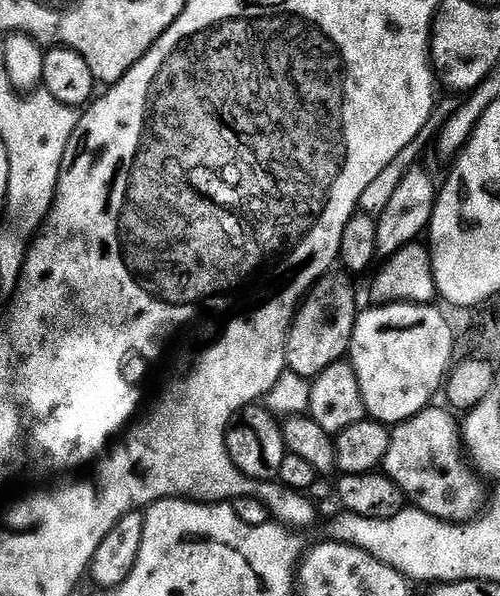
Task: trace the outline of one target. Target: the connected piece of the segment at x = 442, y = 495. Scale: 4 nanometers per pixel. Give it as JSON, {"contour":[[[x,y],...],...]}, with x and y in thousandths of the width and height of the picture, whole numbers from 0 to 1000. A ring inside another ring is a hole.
{"contour":[[[870,680],[848,681],[782,721],[762,782],[800,824],[814,827],[824,836],[820,841],[862,862],[864,871],[904,869],[910,879],[926,879],[944,867],[942,854],[956,846],[966,815],[928,757],[920,710],[900,686],[884,688]]]}

